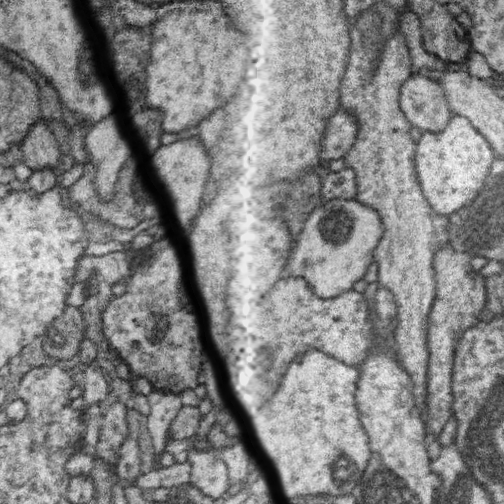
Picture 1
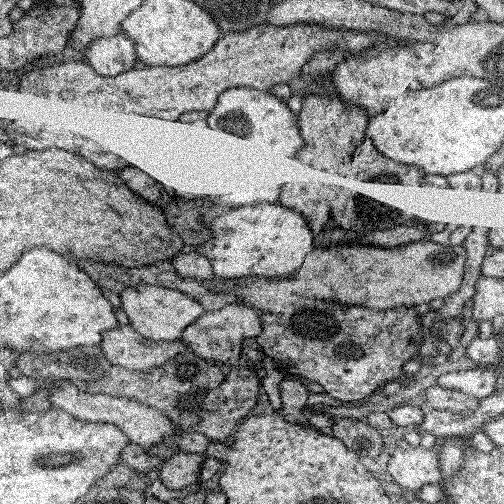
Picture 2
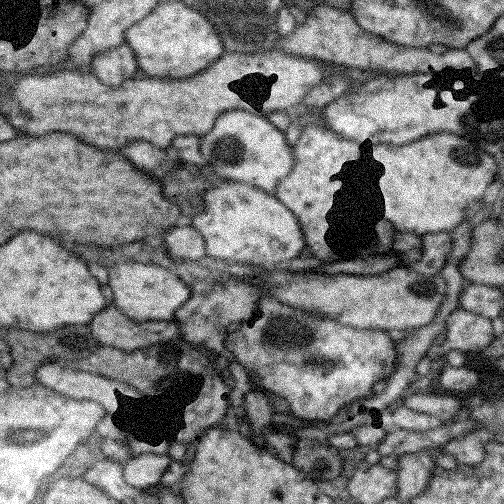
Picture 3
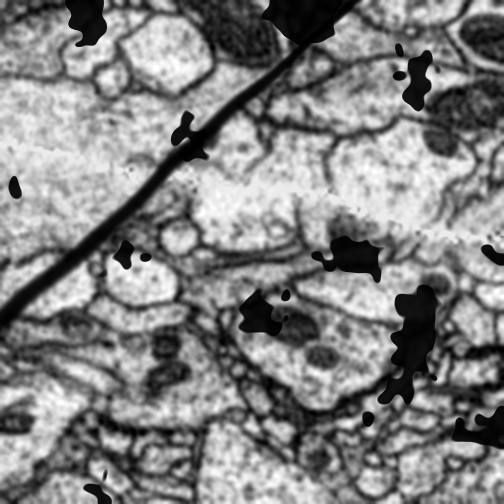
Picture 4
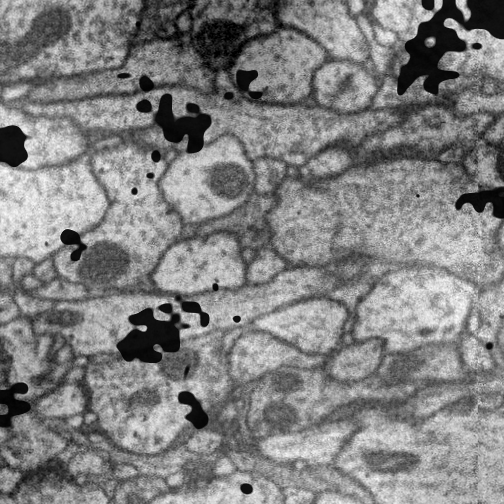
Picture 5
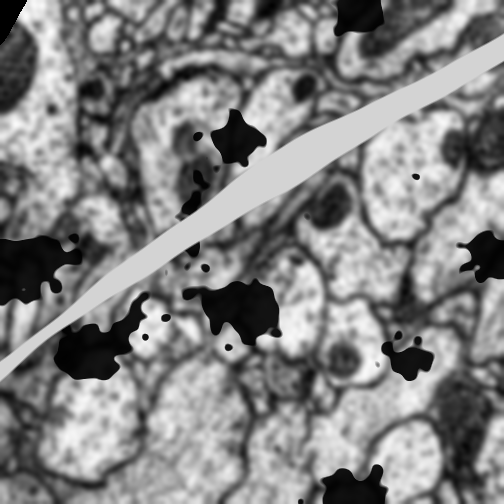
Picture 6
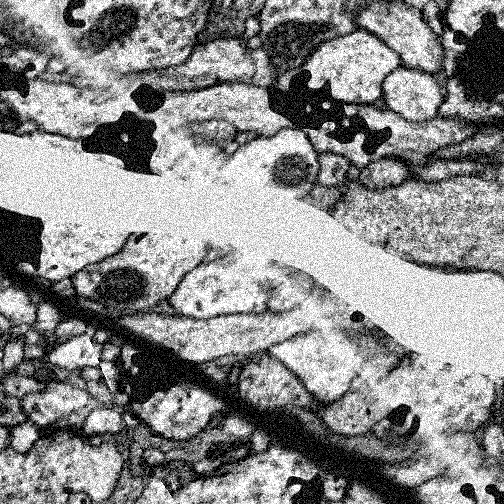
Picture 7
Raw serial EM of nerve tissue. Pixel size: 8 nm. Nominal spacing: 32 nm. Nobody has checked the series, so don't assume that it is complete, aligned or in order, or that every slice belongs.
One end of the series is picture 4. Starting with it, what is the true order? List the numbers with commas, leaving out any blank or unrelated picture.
4, 6, 3, 2, 1, 7, 5

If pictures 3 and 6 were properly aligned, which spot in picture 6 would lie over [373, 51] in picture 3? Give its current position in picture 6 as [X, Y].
[503, 287]

